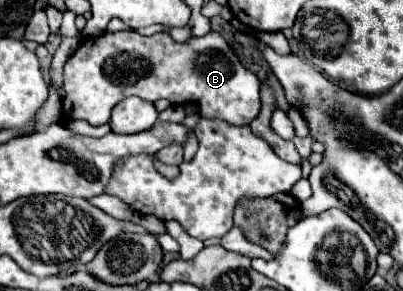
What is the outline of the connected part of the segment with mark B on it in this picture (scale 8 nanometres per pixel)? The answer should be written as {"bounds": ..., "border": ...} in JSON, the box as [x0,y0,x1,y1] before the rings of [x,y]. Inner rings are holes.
{"bounds":[63,30,261,126],"border":[[[133,30],[105,32],[97,38],[83,40],[79,50],[67,60],[63,78],[67,92],[63,98],[65,118],[83,118],[93,126],[109,122],[115,104],[127,96],[139,96],[149,102],[167,98],[171,104],[199,104],[205,118],[221,118],[233,126],[251,124],[261,110],[259,80],[237,60],[229,44],[217,32],[209,32],[203,38],[193,38],[183,44],[173,42],[167,32],[157,32],[153,36],[141,36]]]}

